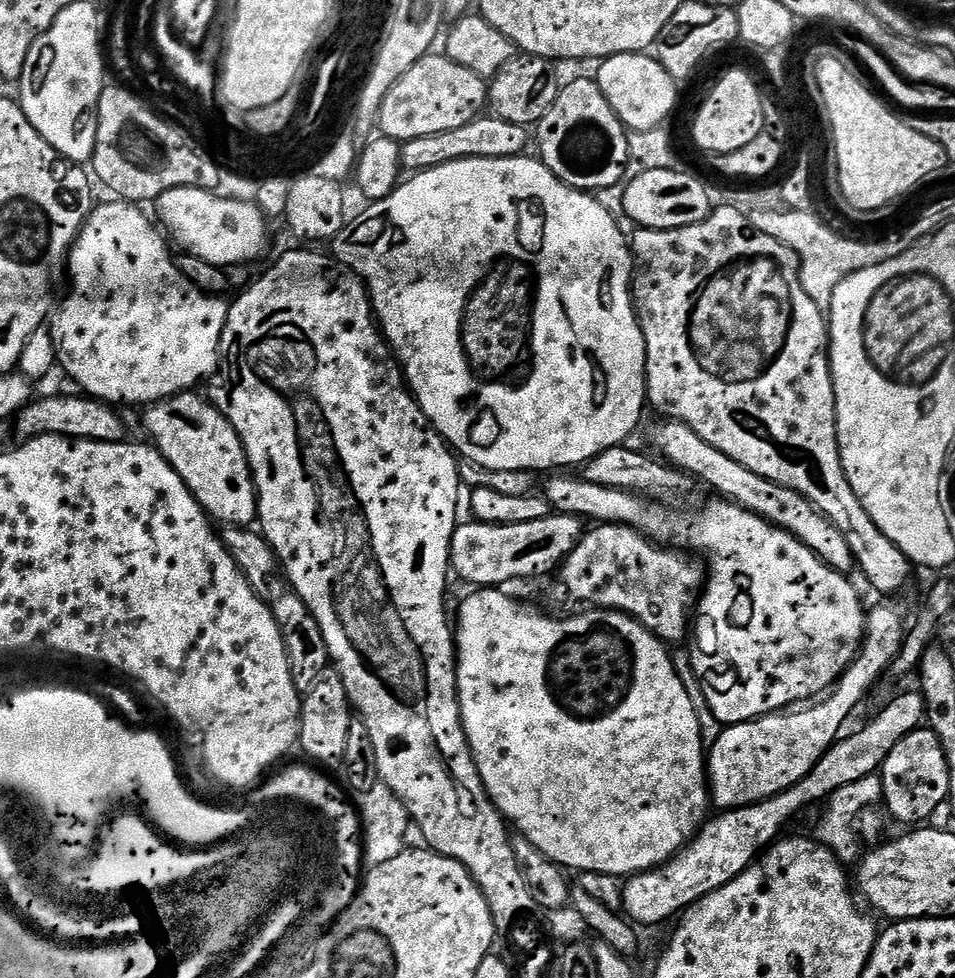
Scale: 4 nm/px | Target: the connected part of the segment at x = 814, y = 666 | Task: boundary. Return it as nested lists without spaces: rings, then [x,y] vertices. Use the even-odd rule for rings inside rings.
[[[556,474],[545,488],[543,495],[548,497],[548,503],[560,514],[571,514],[583,518],[588,522],[603,522],[606,524],[626,524],[636,529],[649,540],[661,545],[671,546],[676,550],[691,550],[693,553],[700,552],[704,548],[703,559],[706,561],[706,583],[698,597],[698,607],[694,612],[694,640],[696,636],[696,649],[692,652],[692,668],[700,679],[700,688],[704,691],[704,700],[712,711],[714,719],[720,726],[729,724],[741,724],[747,720],[757,720],[759,716],[769,716],[771,712],[782,712],[793,706],[803,705],[805,702],[815,701],[823,697],[831,689],[832,685],[839,680],[844,671],[852,665],[860,645],[864,642],[866,631],[866,607],[865,601],[854,590],[849,577],[843,572],[835,572],[830,566],[826,566],[813,554],[798,538],[794,538],[786,530],[774,526],[770,521],[755,516],[753,512],[747,512],[745,508],[739,508],[731,500],[712,498],[709,504],[700,508],[700,513],[693,518],[692,524],[676,524],[676,520],[663,508],[663,503],[652,498],[641,498],[634,492],[623,492],[606,486],[594,486],[594,482],[586,482],[583,478],[572,477],[572,474]]]

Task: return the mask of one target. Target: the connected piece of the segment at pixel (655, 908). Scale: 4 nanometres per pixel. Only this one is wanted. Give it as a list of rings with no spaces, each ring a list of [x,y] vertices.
[[[916,690],[904,692],[901,696],[894,697],[865,728],[860,728],[857,732],[852,733],[849,731],[847,735],[832,744],[830,750],[818,762],[818,766],[814,766],[814,770],[810,770],[810,774],[806,774],[806,778],[802,778],[802,782],[782,790],[782,794],[774,794],[757,804],[724,810],[716,814],[720,816],[713,815],[700,829],[696,839],[688,847],[683,848],[681,852],[676,853],[667,864],[661,864],[659,868],[651,868],[649,872],[637,872],[635,876],[627,877],[623,881],[623,911],[626,913],[627,919],[636,926],[641,926],[640,924],[664,924],[671,916],[673,918],[679,917],[681,913],[699,902],[706,894],[710,894],[714,890],[726,886],[726,882],[738,878],[738,874],[742,874],[749,866],[756,863],[761,853],[781,839],[783,832],[780,831],[803,808],[808,808],[811,804],[818,803],[819,800],[819,804],[827,801],[842,786],[847,786],[860,778],[866,778],[868,775],[879,773],[883,769],[890,750],[894,750],[894,746],[898,746],[898,742],[902,742],[902,738],[906,738],[906,734],[910,734],[921,727],[925,720],[926,709],[923,695]]]

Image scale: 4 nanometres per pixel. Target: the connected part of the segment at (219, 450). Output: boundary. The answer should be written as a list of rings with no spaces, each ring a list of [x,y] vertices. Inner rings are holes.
[[[195,391],[180,392],[168,400],[151,405],[144,416],[144,428],[149,432],[151,443],[164,455],[166,462],[186,482],[186,486],[194,494],[205,512],[213,521],[224,526],[252,526],[257,523],[256,485],[252,478],[252,467],[248,465],[248,456],[244,453],[242,442],[230,426],[230,422],[216,409],[211,399],[195,396]]]

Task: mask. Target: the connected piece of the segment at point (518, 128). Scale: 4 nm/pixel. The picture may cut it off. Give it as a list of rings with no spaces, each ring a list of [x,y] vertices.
[[[479,116],[475,120],[466,122],[466,126],[458,126],[455,130],[442,130],[442,134],[425,134],[422,138],[410,138],[403,141],[400,146],[402,154],[401,169],[405,173],[415,174],[425,172],[438,166],[446,166],[446,162],[458,162],[466,158],[478,157],[510,157],[523,155],[527,151],[529,129],[525,125],[506,122],[495,116]]]

